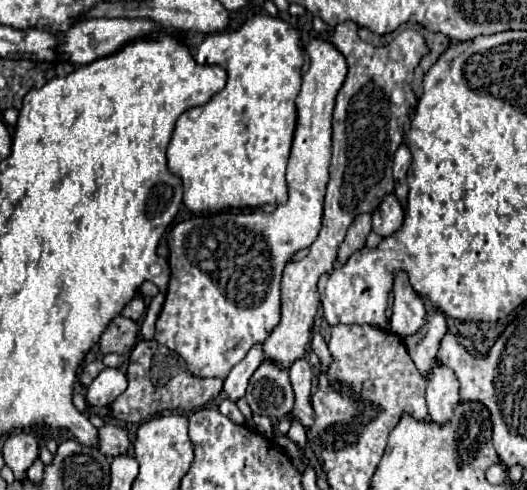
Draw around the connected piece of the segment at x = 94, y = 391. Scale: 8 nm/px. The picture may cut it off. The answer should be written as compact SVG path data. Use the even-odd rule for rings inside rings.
M105 368L89 386L87 386L87 402L89 406L109 406L123 390L127 388L127 378L115 368Z

